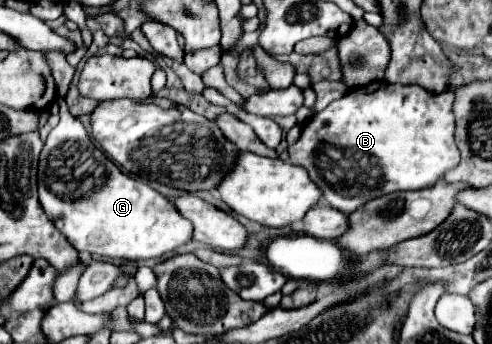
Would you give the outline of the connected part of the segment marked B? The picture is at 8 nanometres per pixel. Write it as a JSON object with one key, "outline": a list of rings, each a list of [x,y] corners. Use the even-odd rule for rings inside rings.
{"outline":[[[374,81],[366,87],[352,89],[306,123],[300,139],[288,147],[290,163],[302,165],[324,191],[324,201],[344,213],[354,213],[362,203],[388,193],[432,187],[446,171],[460,163],[460,151],[454,143],[452,101],[454,95],[434,95],[420,85]]]}

